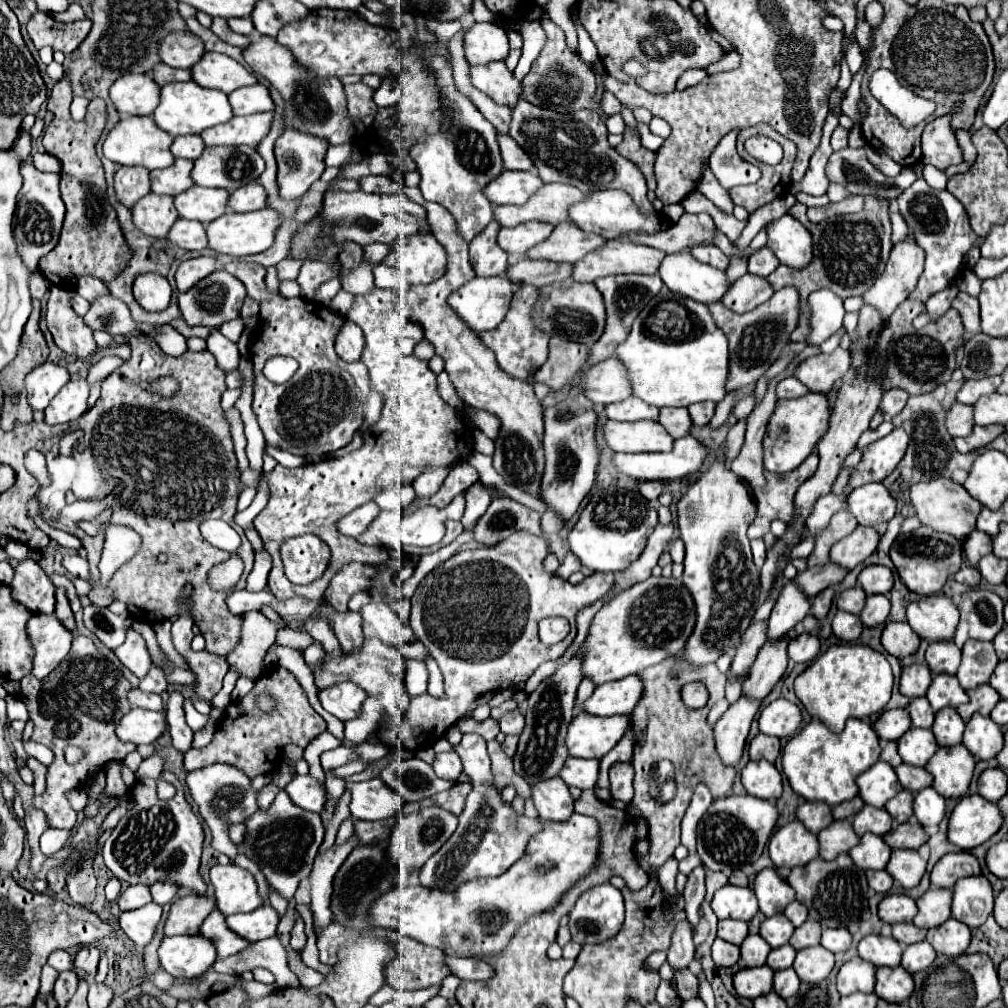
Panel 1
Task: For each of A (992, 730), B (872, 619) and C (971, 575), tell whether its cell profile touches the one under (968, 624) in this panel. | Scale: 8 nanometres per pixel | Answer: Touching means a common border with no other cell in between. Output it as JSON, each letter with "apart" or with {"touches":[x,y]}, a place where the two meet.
{"A":"apart","B":"apart","C":{"touches":[972,587]}}

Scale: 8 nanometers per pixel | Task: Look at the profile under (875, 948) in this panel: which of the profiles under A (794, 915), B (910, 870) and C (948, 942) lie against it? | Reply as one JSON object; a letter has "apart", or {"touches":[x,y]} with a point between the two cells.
{"A":"apart","B":"apart","C":"apart"}

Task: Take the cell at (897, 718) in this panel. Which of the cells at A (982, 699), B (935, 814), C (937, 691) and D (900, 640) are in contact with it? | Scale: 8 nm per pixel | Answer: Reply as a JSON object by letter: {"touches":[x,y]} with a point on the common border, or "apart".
{"A":"apart","B":"apart","C":"apart","D":"apart"}

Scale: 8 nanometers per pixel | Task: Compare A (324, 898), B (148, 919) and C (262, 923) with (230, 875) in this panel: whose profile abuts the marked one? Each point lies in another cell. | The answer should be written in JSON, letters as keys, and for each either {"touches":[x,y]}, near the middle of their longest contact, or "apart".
{"A":"apart","B":"apart","C":{"touches":[244,912]}}

